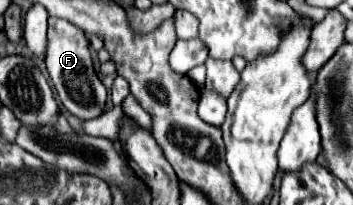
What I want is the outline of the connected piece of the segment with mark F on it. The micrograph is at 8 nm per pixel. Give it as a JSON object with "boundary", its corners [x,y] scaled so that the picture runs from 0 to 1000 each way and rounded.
{"boundary":[[[136,88],[136,254],[130,254],[130,332],[147,380],[147,410],[187,517],[198,556],[210,556],[227,585],[261,585],[295,556],[300,517],[300,429],[278,390],[261,283],[255,283],[255,234],[249,234],[249,185],[244,166],[198,117],[181,88]]]}

